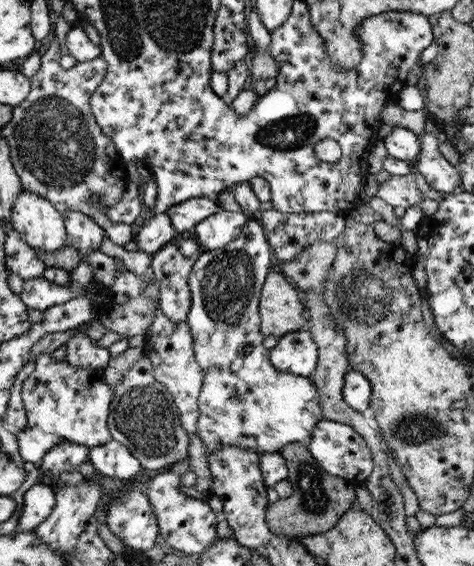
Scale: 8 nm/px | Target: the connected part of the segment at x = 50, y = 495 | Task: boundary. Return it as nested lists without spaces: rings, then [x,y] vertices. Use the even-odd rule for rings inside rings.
[[[42,479],[25,492],[23,513],[17,523],[17,530],[35,530],[47,519],[55,507],[56,486]]]

